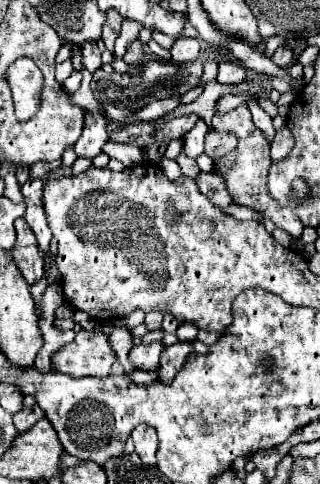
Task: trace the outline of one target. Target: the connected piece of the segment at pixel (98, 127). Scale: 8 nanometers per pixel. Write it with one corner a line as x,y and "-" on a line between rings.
88,111
88,121
84,121
84,133
80,135
80,141
76,141
74,151
78,157
96,157
102,151
102,145
108,141
108,131
106,131
106,121
102,113
90,113

